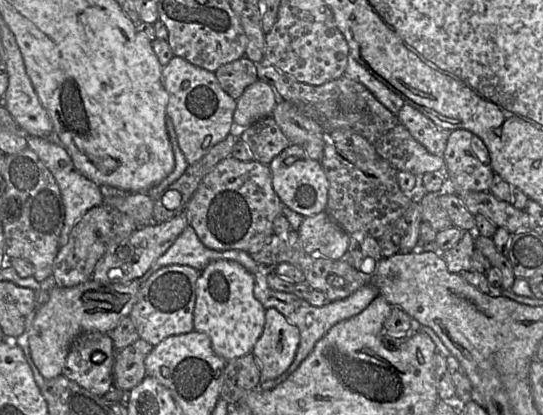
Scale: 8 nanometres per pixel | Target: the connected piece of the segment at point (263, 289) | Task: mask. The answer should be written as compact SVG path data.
M257 277L254 286L254 297L263 305L265 309L274 308L284 315L286 320L296 326L300 331L300 342L296 356L286 372L276 379L267 380L260 383L260 388L270 390L278 386L292 374L302 363L302 361L312 352L317 342L337 323L347 320L361 313L379 295L379 290L372 284L366 284L352 295L345 299L328 302L322 307L314 307L306 300L301 299L293 293L285 293L271 289L264 277Z

